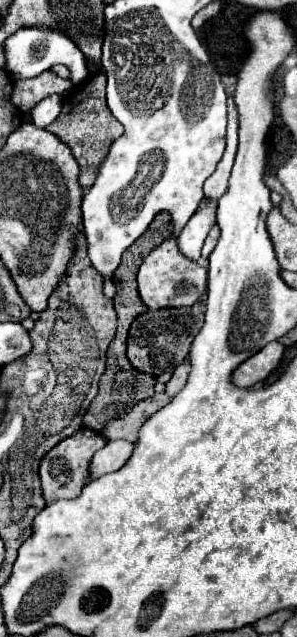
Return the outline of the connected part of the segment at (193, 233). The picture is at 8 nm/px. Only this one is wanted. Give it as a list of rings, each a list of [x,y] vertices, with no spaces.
[[[207,200],[207,208],[201,214],[193,214],[191,220],[187,222],[187,226],[177,236],[179,252],[185,258],[189,258],[193,262],[199,260],[203,240],[205,240],[209,228],[215,224],[215,208],[217,208],[217,202],[215,200]]]

